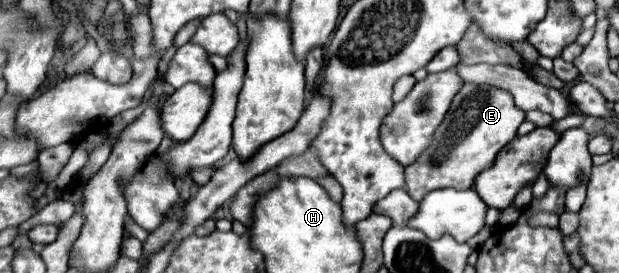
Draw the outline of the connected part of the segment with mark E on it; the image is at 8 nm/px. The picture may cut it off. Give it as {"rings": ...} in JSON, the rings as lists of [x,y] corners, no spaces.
{"rings":[[[464,84],[454,96],[444,122],[436,128],[430,146],[406,166],[406,192],[418,202],[436,188],[468,190],[474,176],[488,168],[496,154],[516,136],[518,126],[526,120],[526,112],[516,108],[508,90],[488,84]]]}

